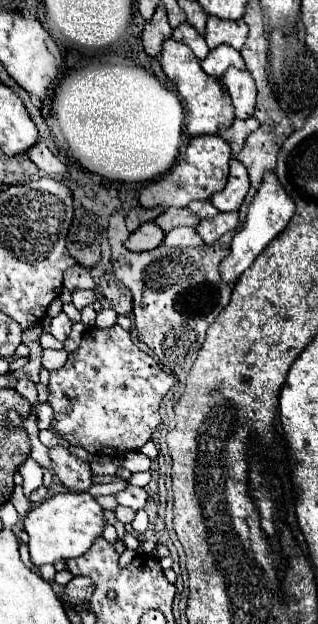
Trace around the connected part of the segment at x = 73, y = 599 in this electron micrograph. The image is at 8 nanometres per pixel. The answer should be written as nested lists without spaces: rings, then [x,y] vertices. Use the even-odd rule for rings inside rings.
[[[74,576],[74,578],[70,580],[70,584],[64,586],[64,602],[72,604],[72,606],[90,600],[92,594],[94,594],[94,582],[92,582],[90,578]]]

